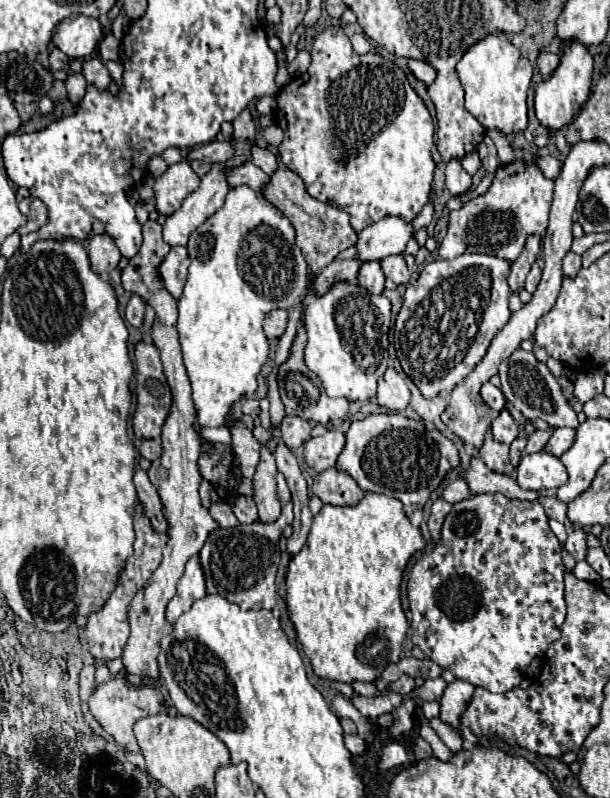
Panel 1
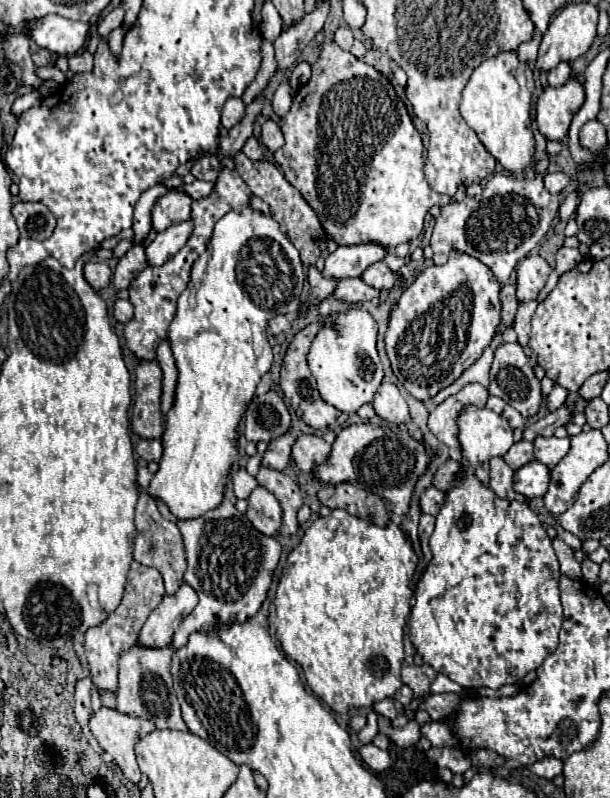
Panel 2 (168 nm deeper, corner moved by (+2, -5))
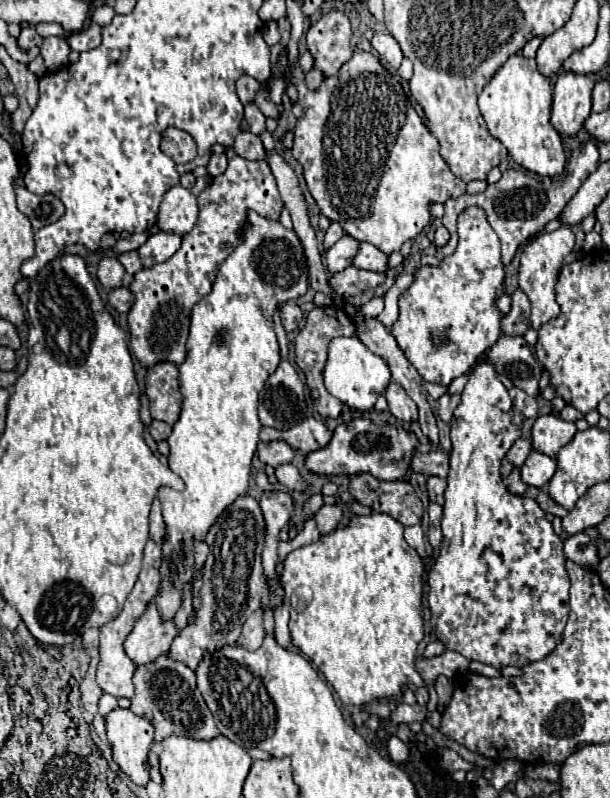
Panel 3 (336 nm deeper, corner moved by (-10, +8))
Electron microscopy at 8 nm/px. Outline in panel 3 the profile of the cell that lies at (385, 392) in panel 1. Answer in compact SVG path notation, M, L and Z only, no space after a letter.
M390 382L386 388L386 400L388 400L388 410L394 418L410 422L418 418L418 406L414 406L414 400L398 386L398 382Z

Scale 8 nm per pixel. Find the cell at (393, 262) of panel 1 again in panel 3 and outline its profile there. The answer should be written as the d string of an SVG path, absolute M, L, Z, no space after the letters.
M362 242L360 244L360 252L354 258L354 266L362 268L362 270L374 270L374 272L388 272L388 254L382 254L382 250L378 250L372 244Z

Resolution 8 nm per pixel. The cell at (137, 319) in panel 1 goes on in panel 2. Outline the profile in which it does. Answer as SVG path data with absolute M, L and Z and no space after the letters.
M118 299L112 309L114 309L114 319L120 321L120 323L128 323L134 317L134 307L132 307L130 301Z

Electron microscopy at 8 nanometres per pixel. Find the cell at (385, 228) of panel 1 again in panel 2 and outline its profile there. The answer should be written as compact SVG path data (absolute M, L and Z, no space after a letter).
M374 243L354 245L354 247L338 247L324 263L322 275L326 279L346 279L346 277L360 277L362 271L376 261L386 257L386 249Z

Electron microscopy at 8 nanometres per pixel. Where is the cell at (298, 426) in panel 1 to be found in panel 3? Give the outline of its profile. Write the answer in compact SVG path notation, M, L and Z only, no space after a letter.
M258 442L258 458L264 464L270 466L280 466L288 464L294 458L294 448L286 446L286 442Z

